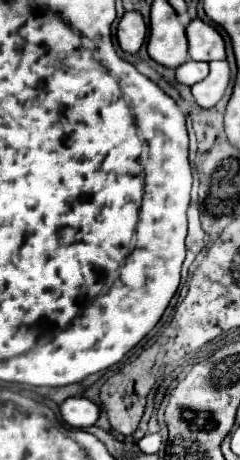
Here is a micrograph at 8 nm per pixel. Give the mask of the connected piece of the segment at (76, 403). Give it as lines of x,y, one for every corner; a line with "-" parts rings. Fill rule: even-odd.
68,398
66,402
60,404
60,412
62,418
74,428
94,426
96,420
100,418
100,408
88,398

